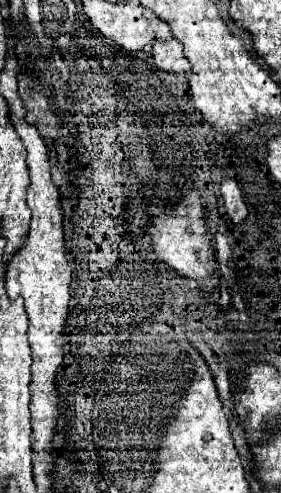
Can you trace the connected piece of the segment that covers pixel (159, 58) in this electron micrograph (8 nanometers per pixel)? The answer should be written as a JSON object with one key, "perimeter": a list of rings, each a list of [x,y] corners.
{"perimeter":[[[174,37],[172,41],[154,41],[152,59],[160,71],[166,73],[188,73],[190,63],[182,55],[182,43]]]}

